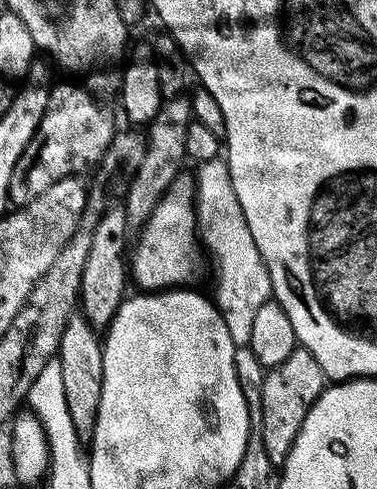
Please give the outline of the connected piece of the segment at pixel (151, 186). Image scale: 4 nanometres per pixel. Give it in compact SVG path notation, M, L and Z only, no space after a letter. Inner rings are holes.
M188 97L168 98L162 101L158 114L148 122L145 134L145 151L139 163L139 172L135 172L135 180L125 193L123 205L127 224L131 228L144 226L147 216L159 204L159 200L167 192L177 175L182 173L186 165L185 149L187 148L187 124L193 121L193 104Z

